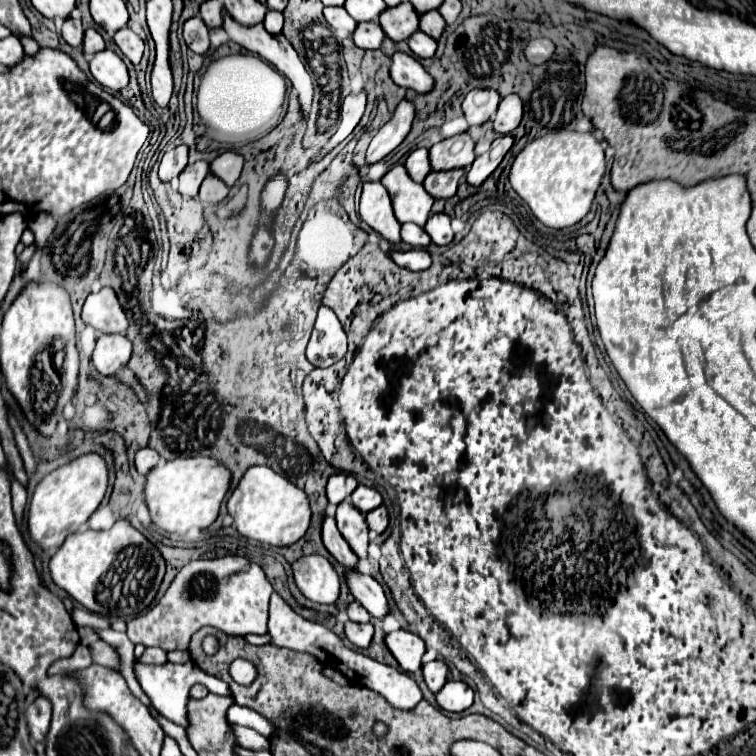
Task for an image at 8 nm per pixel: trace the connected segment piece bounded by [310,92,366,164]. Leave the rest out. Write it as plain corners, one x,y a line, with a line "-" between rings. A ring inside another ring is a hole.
360,92
356,96
348,96
342,104
342,114
340,114
340,126
338,130
334,132
334,136
320,148
320,152
310,160
310,164
318,164
320,160
324,160
324,156
328,152
332,152
340,142
344,142
352,132
354,128
358,126
362,114
364,114
364,106
366,106
366,94

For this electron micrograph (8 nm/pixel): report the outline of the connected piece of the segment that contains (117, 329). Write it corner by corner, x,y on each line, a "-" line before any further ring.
102,288
86,298
82,308
82,320
104,334
126,334
128,320
112,288

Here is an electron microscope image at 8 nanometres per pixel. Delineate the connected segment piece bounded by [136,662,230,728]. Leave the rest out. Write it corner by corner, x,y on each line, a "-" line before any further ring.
136,662
136,678
142,686
142,690
146,692
146,696
150,698
152,706
164,716
168,718
170,722
182,726
182,728
188,728
190,726
190,720
186,716
186,704
188,704
188,692
194,684
202,684
206,686
209,692
228,696
230,694
230,688
226,682
202,672
194,662
186,662
186,664
172,664
172,662
166,662
166,664
160,664
160,666
144,666
144,664
138,664

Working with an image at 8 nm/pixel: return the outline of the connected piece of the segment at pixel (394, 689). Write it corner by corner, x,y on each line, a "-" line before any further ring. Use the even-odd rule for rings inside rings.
276,592
272,594
272,606
270,606
270,622
268,622
268,634
272,638
272,644
278,648
288,648
294,652
304,652
314,656
316,660
320,660
326,666
338,668
338,672
342,672
352,684
358,686
366,686
374,692
378,692
380,696
384,696
388,700
388,704
392,704
398,710
412,710
420,700
422,700
422,692
418,688
418,684
404,672
398,672
392,666
386,666
382,662
376,662
348,646
344,646
344,642
326,626
318,624
318,622
310,622
304,620
302,616
298,616

